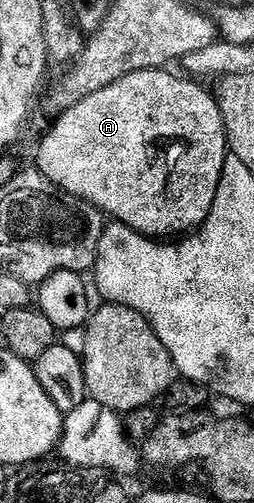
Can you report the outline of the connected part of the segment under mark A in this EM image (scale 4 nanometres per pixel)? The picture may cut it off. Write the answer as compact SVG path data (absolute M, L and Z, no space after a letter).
M159 68L138 70L134 74L126 74L126 78L118 78L118 82L106 86L106 90L98 90L89 96L81 96L78 103L63 109L64 113L57 118L56 125L45 134L44 141L41 142L40 149L36 152L35 167L46 179L54 182L54 186L58 186L63 192L70 193L71 196L90 202L95 208L99 208L101 212L111 217L115 223L125 224L126 227L133 228L141 236L149 238L180 238L199 229L200 225L206 222L206 218L214 206L214 198L218 194L224 163L230 154L228 132L224 128L219 99L213 93L211 96L200 85L203 83L192 78L185 78L183 75L175 76L174 73L168 71L172 70Z

